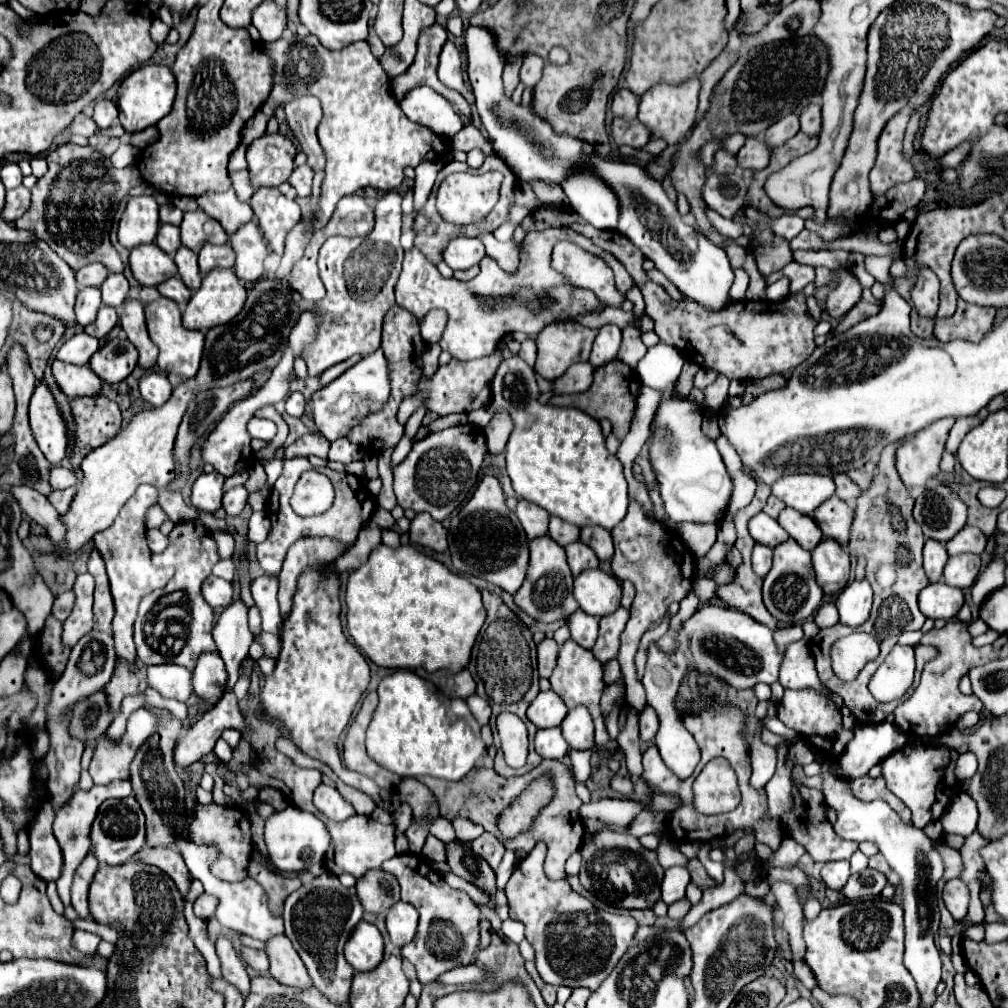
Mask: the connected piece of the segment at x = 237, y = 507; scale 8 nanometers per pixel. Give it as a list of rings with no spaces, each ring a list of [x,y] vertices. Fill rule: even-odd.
[[[240,485],[240,487],[232,487],[230,491],[224,493],[222,497],[222,507],[226,511],[226,515],[238,515],[248,501],[248,491]]]

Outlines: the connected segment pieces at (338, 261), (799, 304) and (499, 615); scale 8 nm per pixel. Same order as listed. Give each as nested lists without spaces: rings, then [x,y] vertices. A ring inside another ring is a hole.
[[[388,191],[376,203],[376,225],[368,237],[330,237],[320,249],[318,269],[326,287],[326,297],[316,303],[322,313],[322,327],[318,339],[302,353],[308,365],[308,375],[322,375],[332,365],[362,353],[368,355],[380,347],[382,321],[394,301],[394,287],[402,271],[404,249],[400,245],[402,229],[402,195]]]
[[[576,213],[572,217],[572,225],[576,233],[590,237],[598,247],[612,253],[626,267],[644,295],[646,315],[654,319],[656,335],[662,343],[678,347],[686,361],[724,373],[728,379],[764,379],[774,373],[792,371],[814,353],[814,329],[818,321],[808,313],[806,295],[802,291],[790,293],[786,299],[776,303],[736,301],[720,311],[708,311],[700,303],[690,301],[690,297],[682,295],[682,299],[672,299],[662,285],[652,283],[642,269],[644,261],[640,261],[640,257],[644,255],[624,235],[616,231],[592,229],[592,225],[584,223]]]
[[[480,589],[480,591],[484,597],[484,607],[488,611],[488,617],[486,617],[486,631],[482,633],[482,641],[480,641],[480,647],[476,653],[476,677],[478,677],[478,681],[482,681],[484,693],[490,701],[490,707],[492,707],[490,727],[494,731],[494,745],[498,747],[498,753],[494,759],[494,769],[498,775],[504,775],[504,777],[524,775],[524,773],[532,771],[534,767],[538,767],[542,763],[542,757],[530,749],[528,761],[524,767],[520,767],[520,769],[508,767],[504,761],[502,747],[500,747],[500,737],[496,733],[496,717],[502,711],[516,713],[526,723],[530,737],[536,733],[536,727],[526,717],[526,709],[534,701],[534,697],[540,693],[540,689],[538,689],[537,645],[534,643],[528,627],[522,621],[518,625],[518,617],[512,613],[512,609],[498,595],[490,593],[488,589]],[[510,621],[514,621],[514,623],[510,623]]]

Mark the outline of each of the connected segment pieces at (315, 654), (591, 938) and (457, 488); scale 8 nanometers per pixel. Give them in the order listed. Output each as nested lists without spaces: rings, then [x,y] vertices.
[[[320,569],[316,577],[312,577],[312,573],[304,573],[304,577],[300,577],[292,617],[288,617],[282,625],[282,651],[276,659],[274,673],[266,677],[260,705],[268,717],[284,723],[292,741],[304,753],[328,763],[346,785],[366,793],[378,807],[394,813],[400,807],[398,793],[380,789],[374,781],[370,781],[370,777],[345,768],[336,749],[336,741],[348,725],[350,715],[370,681],[370,667],[366,659],[342,633],[338,617],[338,587],[338,577],[330,569]]]
[[[536,843],[512,873],[506,885],[510,919],[524,923],[526,939],[536,951],[538,973],[546,983],[596,991],[634,941],[638,923],[630,915],[596,909],[586,897],[572,891],[566,879],[548,879],[544,873],[544,857],[546,845]]]
[[[456,425],[414,443],[408,457],[394,467],[394,493],[402,509],[414,509],[416,513],[430,513],[436,521],[444,521],[458,505],[472,495],[482,457],[488,453],[482,429],[472,425]]]

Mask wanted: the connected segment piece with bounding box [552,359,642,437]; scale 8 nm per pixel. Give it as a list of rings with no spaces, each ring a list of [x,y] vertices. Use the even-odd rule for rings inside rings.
[[[616,359],[616,361],[610,361],[608,365],[602,365],[600,369],[596,369],[594,383],[588,391],[578,393],[578,395],[556,395],[556,397],[552,397],[552,403],[560,405],[560,407],[578,407],[598,421],[602,417],[610,419],[614,433],[618,437],[624,437],[630,429],[630,421],[632,421],[632,415],[636,409],[636,397],[640,393],[640,387],[642,387],[642,381],[640,381],[636,369],[632,369],[626,363]]]

